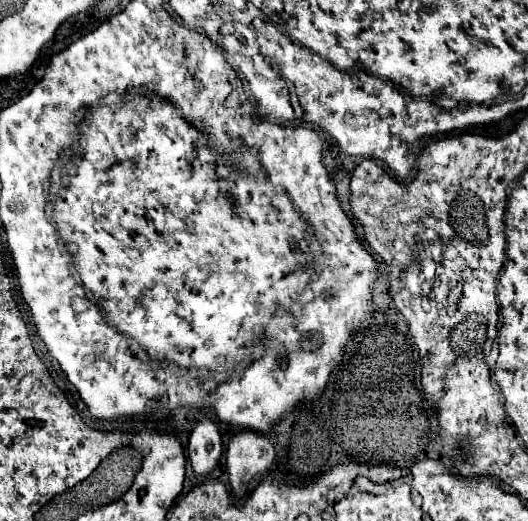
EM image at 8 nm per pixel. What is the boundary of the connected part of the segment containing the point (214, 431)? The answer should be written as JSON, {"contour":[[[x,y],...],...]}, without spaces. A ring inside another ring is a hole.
{"contour":[[[203,416],[197,422],[197,426],[189,436],[187,452],[189,452],[189,462],[197,474],[209,474],[215,468],[223,452],[221,434],[215,420]]]}

